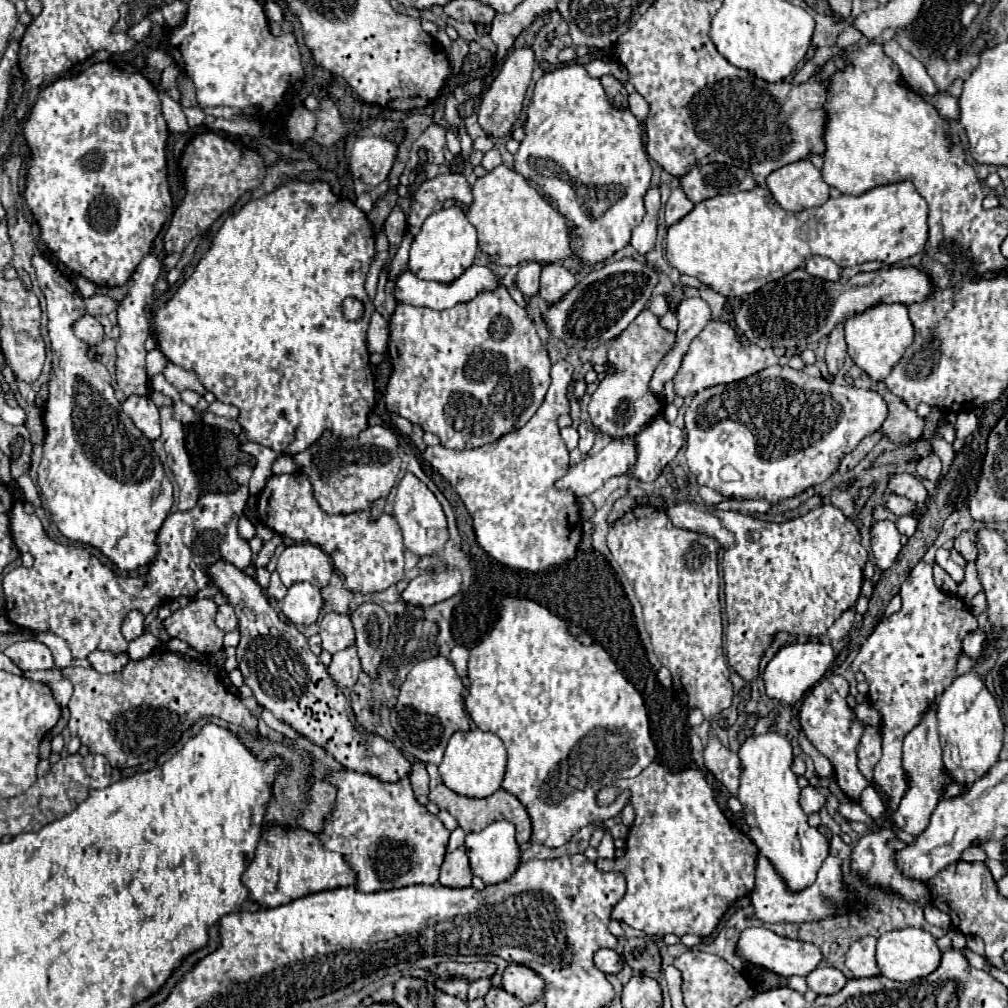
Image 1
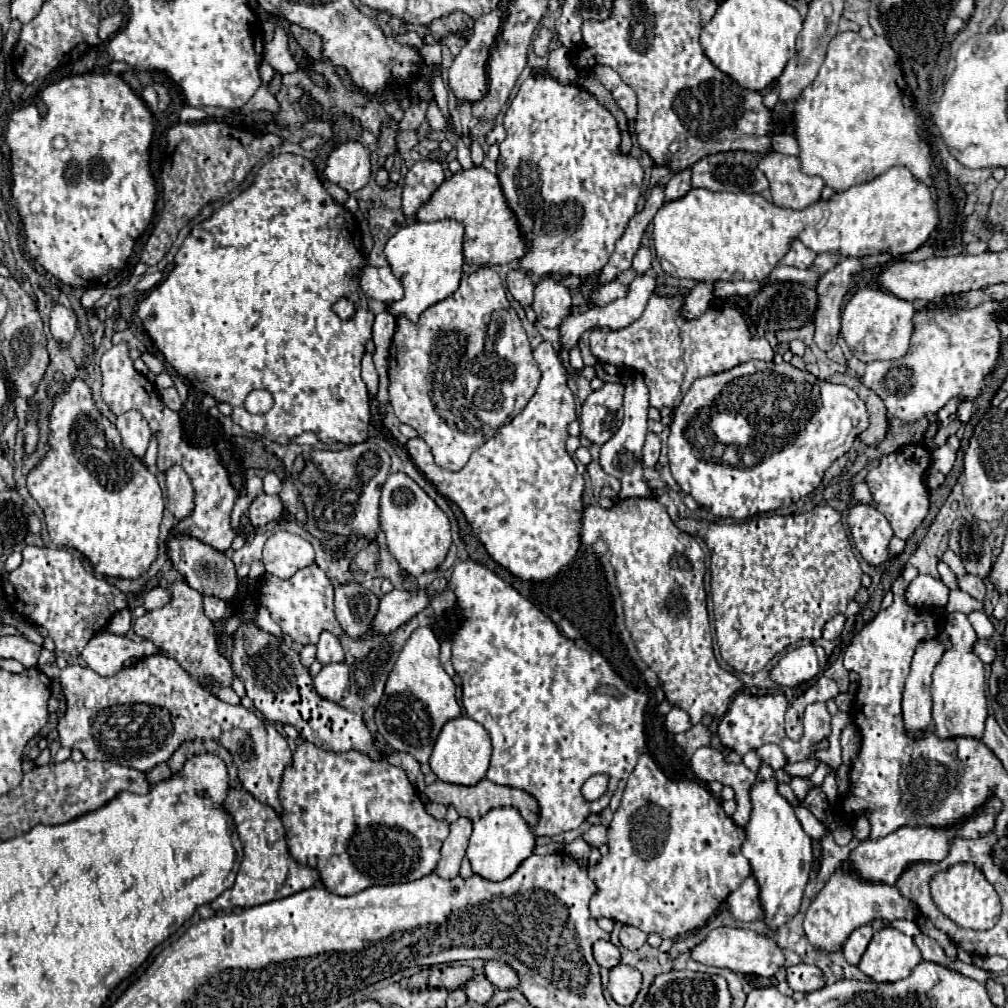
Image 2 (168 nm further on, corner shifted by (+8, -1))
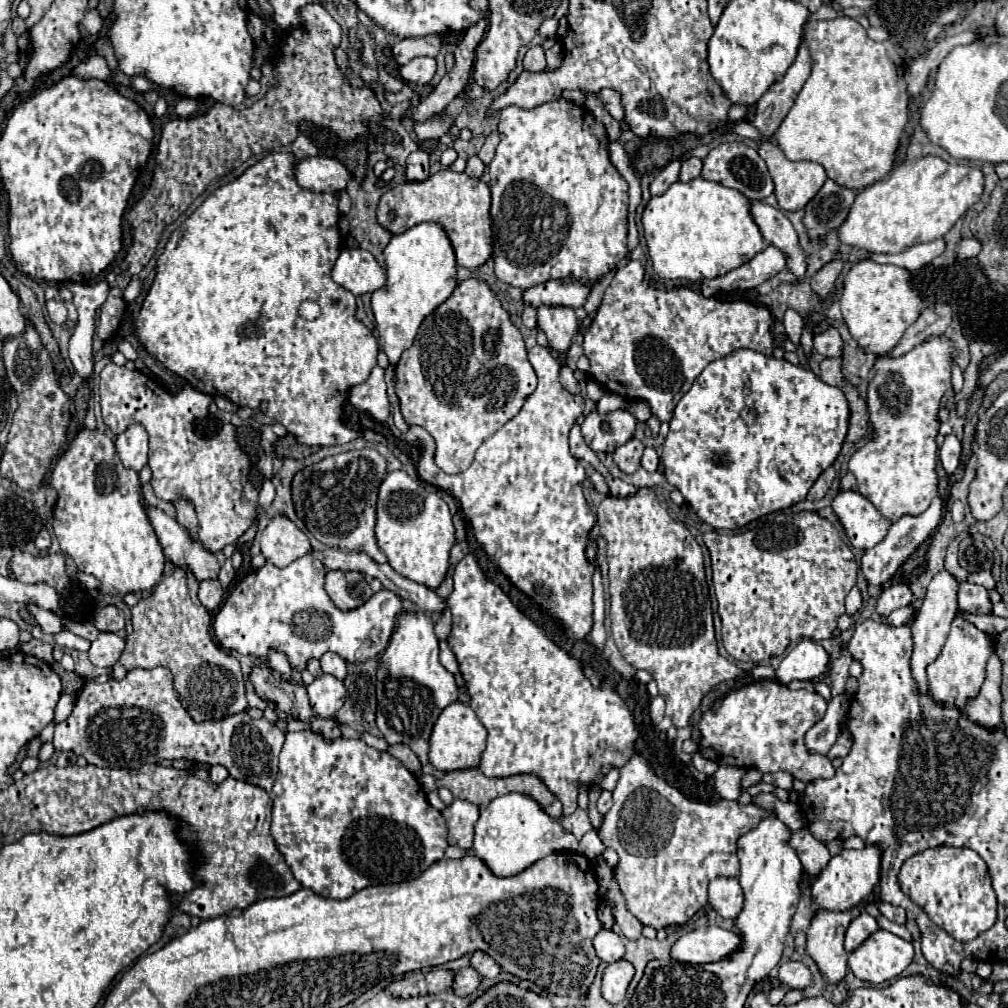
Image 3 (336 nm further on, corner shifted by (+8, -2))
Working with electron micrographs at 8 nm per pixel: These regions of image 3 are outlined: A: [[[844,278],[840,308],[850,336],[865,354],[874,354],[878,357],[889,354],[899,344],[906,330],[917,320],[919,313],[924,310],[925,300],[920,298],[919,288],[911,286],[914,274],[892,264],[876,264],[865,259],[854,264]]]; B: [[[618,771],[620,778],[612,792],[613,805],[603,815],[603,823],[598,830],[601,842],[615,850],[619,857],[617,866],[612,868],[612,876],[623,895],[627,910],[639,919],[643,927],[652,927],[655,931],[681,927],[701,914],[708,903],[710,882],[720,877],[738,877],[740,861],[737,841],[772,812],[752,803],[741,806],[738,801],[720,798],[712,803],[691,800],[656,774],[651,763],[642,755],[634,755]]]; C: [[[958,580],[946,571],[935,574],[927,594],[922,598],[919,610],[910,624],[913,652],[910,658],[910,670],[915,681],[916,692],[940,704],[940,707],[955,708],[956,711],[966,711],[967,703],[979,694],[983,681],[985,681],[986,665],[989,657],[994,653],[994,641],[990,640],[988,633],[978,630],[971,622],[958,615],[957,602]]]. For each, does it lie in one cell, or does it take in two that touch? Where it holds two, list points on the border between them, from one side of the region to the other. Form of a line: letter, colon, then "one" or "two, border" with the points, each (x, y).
A: one
B: one
C: two, border (958, 615), (950, 622), (948, 635), (938, 655), (926, 668), (928, 695)

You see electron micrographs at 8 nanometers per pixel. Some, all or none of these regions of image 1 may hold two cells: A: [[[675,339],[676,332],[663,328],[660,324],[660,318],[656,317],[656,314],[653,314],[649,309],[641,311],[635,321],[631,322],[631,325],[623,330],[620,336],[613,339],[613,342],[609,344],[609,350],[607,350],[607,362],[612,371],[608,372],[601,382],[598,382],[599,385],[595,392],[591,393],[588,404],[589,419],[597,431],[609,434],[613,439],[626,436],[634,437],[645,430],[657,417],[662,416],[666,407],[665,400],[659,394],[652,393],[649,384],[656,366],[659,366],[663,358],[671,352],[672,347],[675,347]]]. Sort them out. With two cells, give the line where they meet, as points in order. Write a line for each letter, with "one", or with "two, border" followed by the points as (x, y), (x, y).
A: one

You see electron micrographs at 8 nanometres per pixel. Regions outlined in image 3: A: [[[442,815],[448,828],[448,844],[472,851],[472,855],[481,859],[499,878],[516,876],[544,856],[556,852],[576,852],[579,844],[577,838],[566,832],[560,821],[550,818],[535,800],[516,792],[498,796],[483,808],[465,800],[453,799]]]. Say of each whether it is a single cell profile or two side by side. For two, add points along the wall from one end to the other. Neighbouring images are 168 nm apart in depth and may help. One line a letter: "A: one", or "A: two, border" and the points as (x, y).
A: two, border (480, 808), (473, 827), (470, 850)

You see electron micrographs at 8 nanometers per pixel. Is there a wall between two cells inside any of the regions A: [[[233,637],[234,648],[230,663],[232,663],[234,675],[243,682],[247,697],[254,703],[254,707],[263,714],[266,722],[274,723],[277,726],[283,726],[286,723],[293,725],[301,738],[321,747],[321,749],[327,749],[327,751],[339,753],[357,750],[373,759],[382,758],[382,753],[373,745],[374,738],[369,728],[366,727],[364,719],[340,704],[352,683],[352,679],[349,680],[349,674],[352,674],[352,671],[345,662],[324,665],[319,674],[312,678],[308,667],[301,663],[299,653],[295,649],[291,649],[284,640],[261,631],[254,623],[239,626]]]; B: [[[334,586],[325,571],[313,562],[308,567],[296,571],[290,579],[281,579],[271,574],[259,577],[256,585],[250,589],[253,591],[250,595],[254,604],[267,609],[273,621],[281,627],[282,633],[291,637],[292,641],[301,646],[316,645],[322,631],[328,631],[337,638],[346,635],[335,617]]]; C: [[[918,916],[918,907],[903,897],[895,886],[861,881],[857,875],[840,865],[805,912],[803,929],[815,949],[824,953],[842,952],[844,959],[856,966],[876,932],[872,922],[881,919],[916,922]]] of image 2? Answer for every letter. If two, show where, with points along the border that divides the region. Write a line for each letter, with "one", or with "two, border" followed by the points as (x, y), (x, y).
A: two, border (313, 678), (312, 686), (322, 698), (339, 703)
B: one
C: two, border (871, 924), (865, 923), (858, 926), (844, 940), (841, 948), (842, 951)

